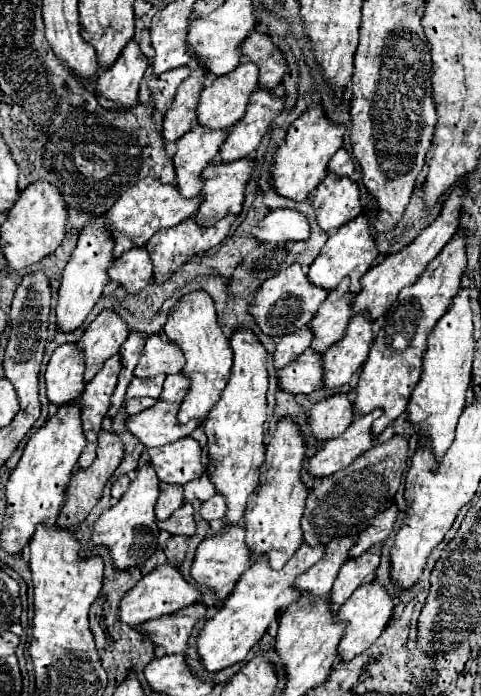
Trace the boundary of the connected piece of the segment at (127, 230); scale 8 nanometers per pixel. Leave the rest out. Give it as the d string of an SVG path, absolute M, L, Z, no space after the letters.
M143 178L141 182L125 190L123 196L107 212L107 226L115 240L115 258L125 250L145 246L157 230L177 226L185 218L193 216L195 210L199 210L199 198L183 198L175 184L161 184L161 180L157 178Z

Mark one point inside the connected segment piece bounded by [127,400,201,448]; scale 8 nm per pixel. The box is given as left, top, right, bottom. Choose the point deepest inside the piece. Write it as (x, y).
(156, 426)

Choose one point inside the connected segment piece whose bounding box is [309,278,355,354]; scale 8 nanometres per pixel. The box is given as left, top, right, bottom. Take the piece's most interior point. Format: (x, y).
(330, 323)

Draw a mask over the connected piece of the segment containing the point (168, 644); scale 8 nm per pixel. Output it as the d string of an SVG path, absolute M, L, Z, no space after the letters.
M193 604L179 612L161 616L157 620L143 622L141 632L147 634L157 646L163 646L167 654L185 652L195 624L205 620L207 614L209 614L209 606Z

